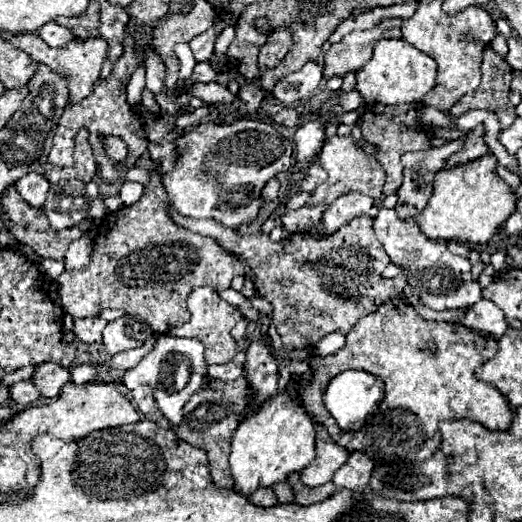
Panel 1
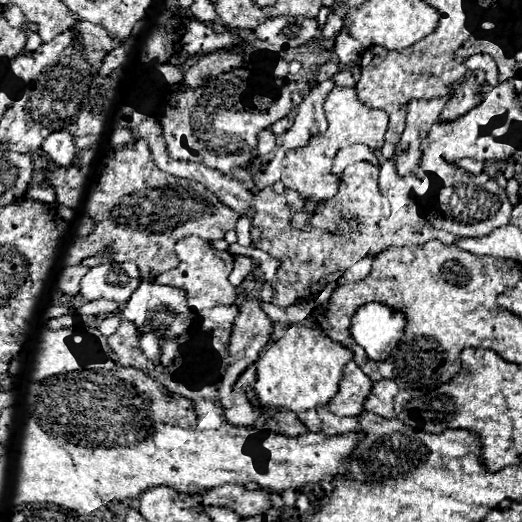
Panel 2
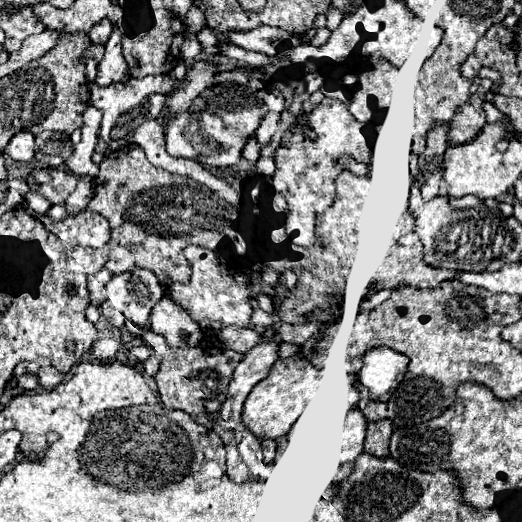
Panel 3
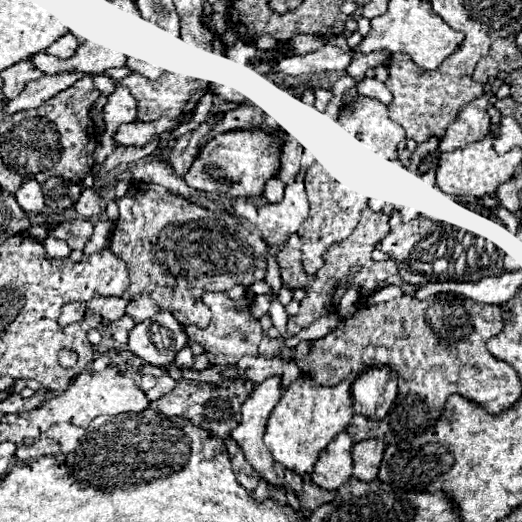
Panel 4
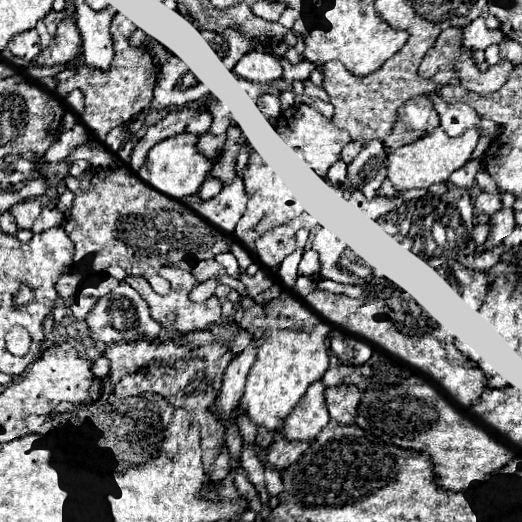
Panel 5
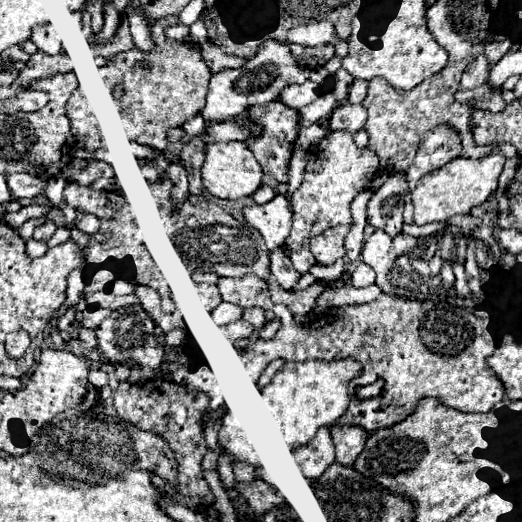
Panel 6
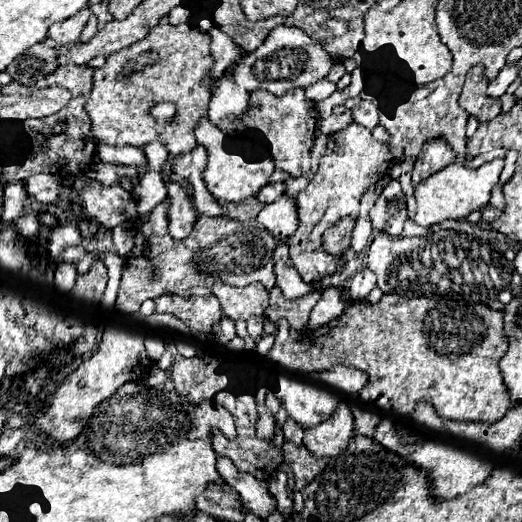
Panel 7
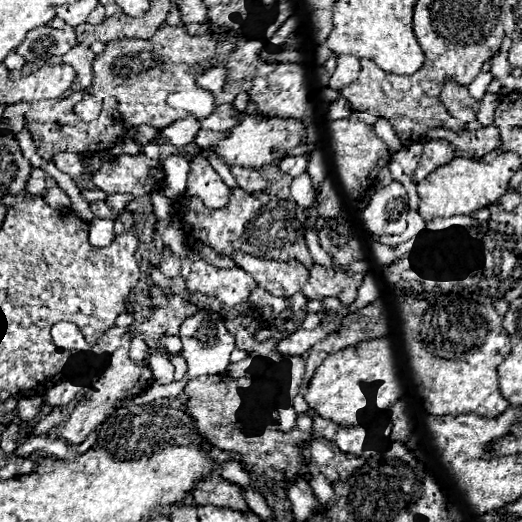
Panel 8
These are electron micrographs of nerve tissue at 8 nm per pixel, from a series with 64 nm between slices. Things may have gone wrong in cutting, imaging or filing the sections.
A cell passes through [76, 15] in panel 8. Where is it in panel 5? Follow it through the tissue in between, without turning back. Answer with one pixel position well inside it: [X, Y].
[26, 46]

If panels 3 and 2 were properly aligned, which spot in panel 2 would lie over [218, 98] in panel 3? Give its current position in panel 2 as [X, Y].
[225, 93]

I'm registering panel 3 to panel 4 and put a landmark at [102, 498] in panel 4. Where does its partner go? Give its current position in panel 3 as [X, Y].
[107, 496]

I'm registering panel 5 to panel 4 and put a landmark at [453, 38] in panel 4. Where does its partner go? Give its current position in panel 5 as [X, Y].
[395, 37]

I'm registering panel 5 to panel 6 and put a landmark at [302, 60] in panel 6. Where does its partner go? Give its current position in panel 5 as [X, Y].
[262, 36]

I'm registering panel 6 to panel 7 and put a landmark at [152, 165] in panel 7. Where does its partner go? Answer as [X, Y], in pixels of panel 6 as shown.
[145, 156]

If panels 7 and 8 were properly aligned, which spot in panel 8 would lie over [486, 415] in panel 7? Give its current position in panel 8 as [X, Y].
[485, 409]

